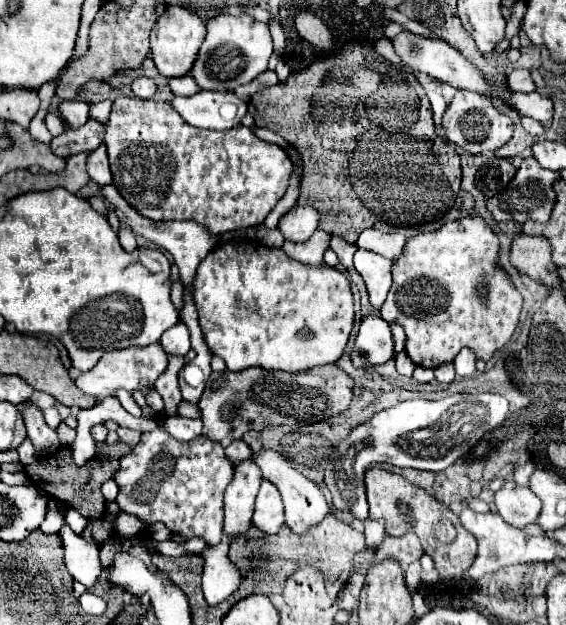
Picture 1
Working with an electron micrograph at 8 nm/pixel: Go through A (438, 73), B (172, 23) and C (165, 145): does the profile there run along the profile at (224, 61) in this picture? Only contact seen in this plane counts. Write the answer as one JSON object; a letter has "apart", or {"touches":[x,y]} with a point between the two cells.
{"A":"apart","B":{"touches":[199,48]},"C":"apart"}

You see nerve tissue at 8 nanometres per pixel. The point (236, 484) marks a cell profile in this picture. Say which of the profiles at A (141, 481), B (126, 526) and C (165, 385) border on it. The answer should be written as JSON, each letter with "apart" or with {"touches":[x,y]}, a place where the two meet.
{"A":{"touches":[223,499]},"B":"apart","C":"apart"}

